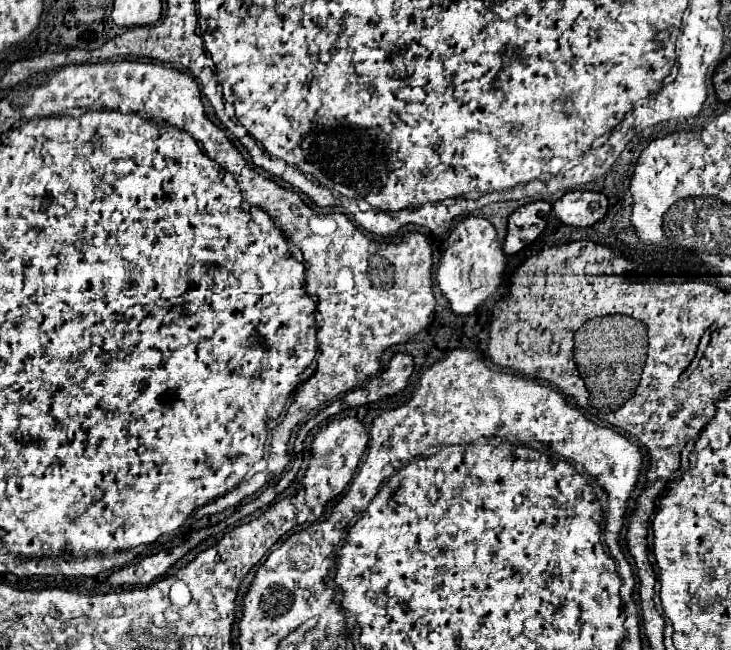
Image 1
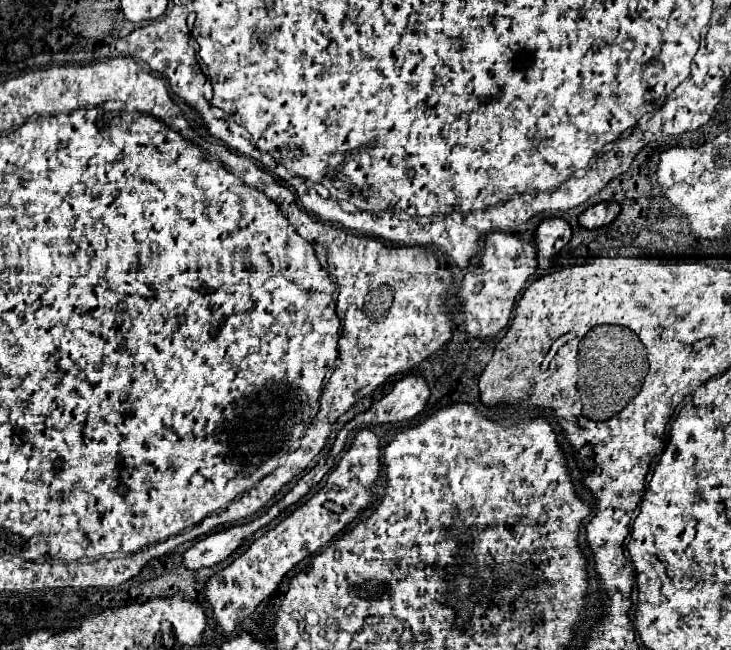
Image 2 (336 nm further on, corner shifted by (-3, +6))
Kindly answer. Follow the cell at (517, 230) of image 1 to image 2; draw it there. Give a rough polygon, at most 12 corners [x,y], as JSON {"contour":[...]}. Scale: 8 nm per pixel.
{"contour":[[561,218],[543,220],[535,232],[539,268],[571,242]]}

